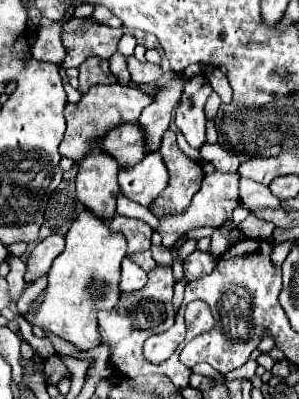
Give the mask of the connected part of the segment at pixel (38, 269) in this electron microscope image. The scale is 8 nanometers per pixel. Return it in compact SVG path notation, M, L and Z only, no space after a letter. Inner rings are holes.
M51 234L49 238L41 240L33 252L27 258L27 272L25 272L25 282L35 282L37 278L45 276L53 264L53 260L63 252L65 248L65 238L59 234Z

